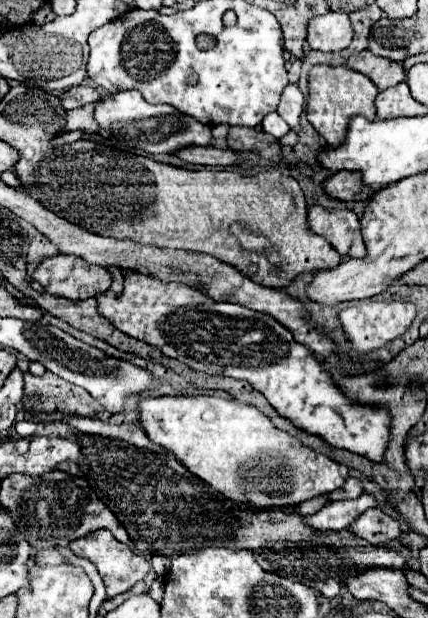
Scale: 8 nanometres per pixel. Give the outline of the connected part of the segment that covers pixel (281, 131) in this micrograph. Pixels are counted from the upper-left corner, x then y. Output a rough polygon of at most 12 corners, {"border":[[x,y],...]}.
{"border":[[277,111],[263,119],[263,129],[281,139],[289,125]]}

